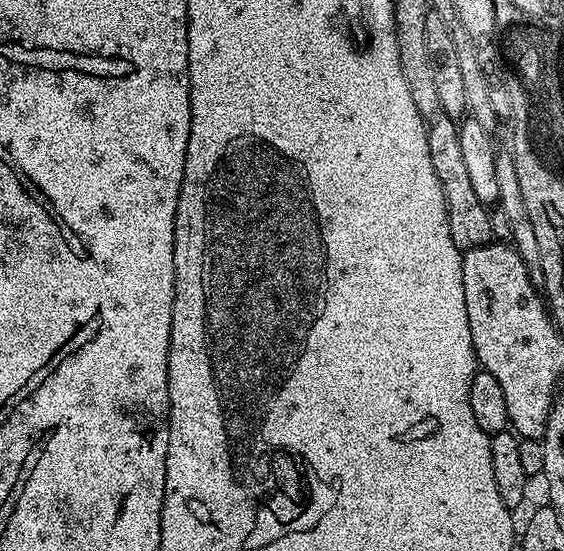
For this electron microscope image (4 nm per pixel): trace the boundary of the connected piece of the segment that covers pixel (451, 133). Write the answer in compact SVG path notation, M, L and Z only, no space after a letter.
M443 114L437 115L428 124L428 145L430 146L430 162L434 162L438 182L442 186L448 203L448 225L450 226L450 238L454 238L454 246L458 246L461 253L466 253L471 248L481 248L483 244L493 243L494 216L488 213L491 212L489 205L480 201L478 193L470 182L462 158L462 142L457 121Z

